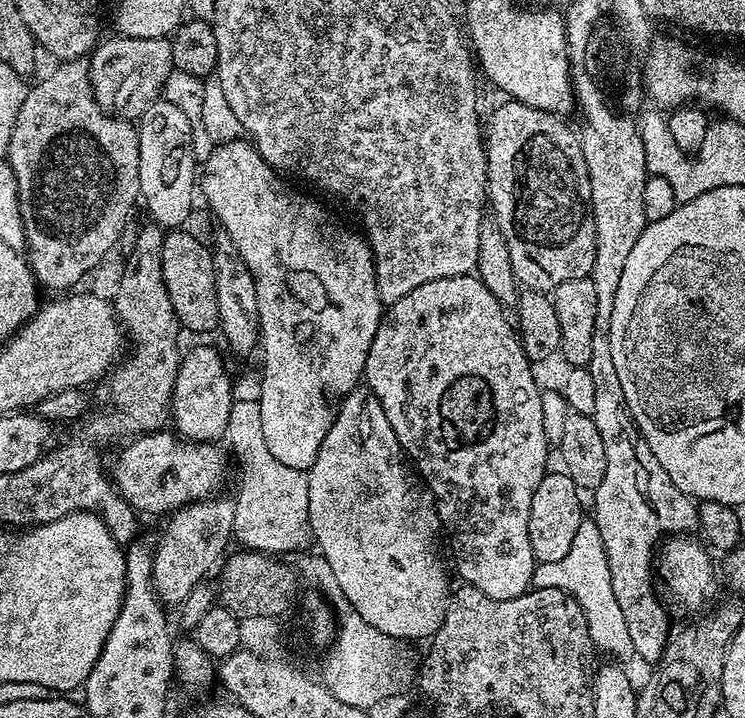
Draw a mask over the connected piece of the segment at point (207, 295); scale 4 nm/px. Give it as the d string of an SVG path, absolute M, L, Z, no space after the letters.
M172 230L165 235L160 254L162 256L162 282L166 282L166 294L170 296L170 306L178 318L181 329L192 332L213 332L220 327L218 318L218 290L216 289L216 271L212 261L212 252L200 240L195 240L188 230Z

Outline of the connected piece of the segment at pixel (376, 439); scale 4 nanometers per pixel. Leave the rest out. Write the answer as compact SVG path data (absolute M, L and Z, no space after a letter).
M371 390L349 392L340 401L332 417L330 430L326 434L326 438L322 438L318 458L314 458L312 467L307 471L307 476L309 480L309 524L312 527L312 539L319 553L325 556L327 562L330 562L330 567L334 570L335 577L338 578L338 585L341 586L342 593L349 599L350 608L383 634L396 636L407 642L427 641L438 630L450 595L448 572L444 569L444 560L440 557L440 544L436 541L436 535L441 535L442 532L440 515L436 513L436 502L432 499L432 493L410 467L404 449L401 448L398 438L390 426L390 418L386 418L378 398Z

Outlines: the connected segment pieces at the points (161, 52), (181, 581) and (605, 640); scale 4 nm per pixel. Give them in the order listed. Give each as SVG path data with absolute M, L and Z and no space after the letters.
M119 34L113 37L113 40L101 39L88 60L92 93L103 112L136 122L155 100L161 99L166 80L174 69L172 42L165 37L134 38Z
M220 499L198 500L171 513L172 521L165 526L164 537L161 538L160 545L155 545L152 554L152 588L161 604L183 604L186 594L190 594L194 586L201 584L205 579L204 575L212 567L215 569L225 559L229 551L228 542L233 539L235 506L231 499Z
M586 518L579 524L573 545L561 561L537 564L531 585L538 589L560 589L571 594L586 617L593 645L618 660L631 655L630 634L626 630L622 608L614 596L614 588L610 585L609 563L606 562L605 548L595 520Z

